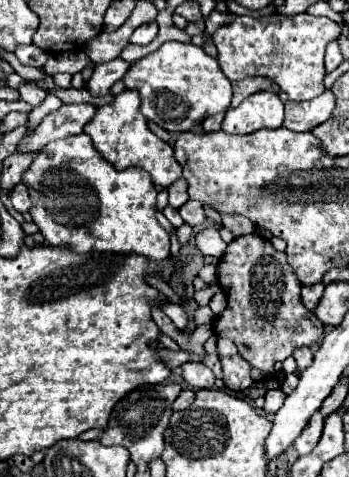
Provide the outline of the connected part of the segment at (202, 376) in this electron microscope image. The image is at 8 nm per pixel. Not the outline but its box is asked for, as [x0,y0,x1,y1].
[182,361,216,389]

